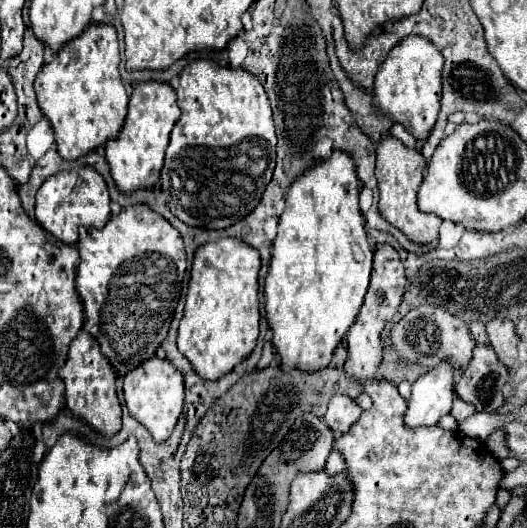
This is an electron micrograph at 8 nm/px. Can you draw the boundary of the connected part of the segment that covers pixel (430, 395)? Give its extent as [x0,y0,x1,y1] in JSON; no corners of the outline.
[405,360,455,428]

